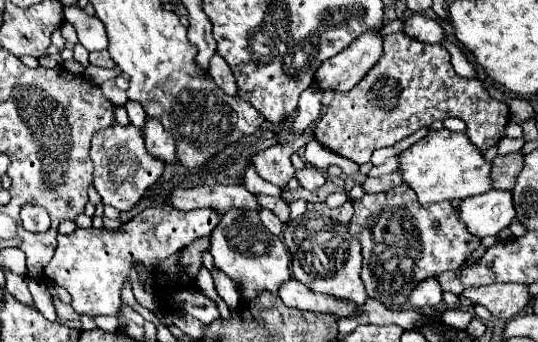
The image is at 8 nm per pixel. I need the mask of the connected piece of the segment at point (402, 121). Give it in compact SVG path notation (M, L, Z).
M393 33L383 37L383 57L377 65L347 93L337 93L321 119L315 125L315 139L331 149L333 153L347 157L355 163L367 163L375 149L389 147L401 139L413 135L421 127L429 127L437 117L459 117L467 125L467 137L473 137L473 145L479 151L487 151L505 137L505 127L509 123L509 107L503 101L493 99L479 79L459 77L451 67L451 55L443 45L427 45L415 41L403 33Z

